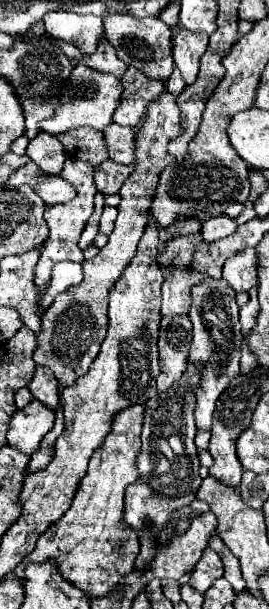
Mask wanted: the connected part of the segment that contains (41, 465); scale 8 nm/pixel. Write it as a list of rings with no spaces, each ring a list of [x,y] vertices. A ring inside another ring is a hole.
[[[59,405],[59,409],[57,409],[57,415],[55,415],[55,427],[53,427],[53,431],[43,439],[43,443],[41,443],[41,451],[37,451],[37,453],[33,453],[31,455],[31,459],[29,459],[29,467],[27,467],[27,473],[35,473],[35,471],[39,471],[39,469],[45,469],[47,465],[49,465],[49,461],[51,461],[51,455],[53,455],[53,443],[55,443],[55,439],[59,437],[59,431],[63,429],[63,413],[61,413],[61,405]]]

